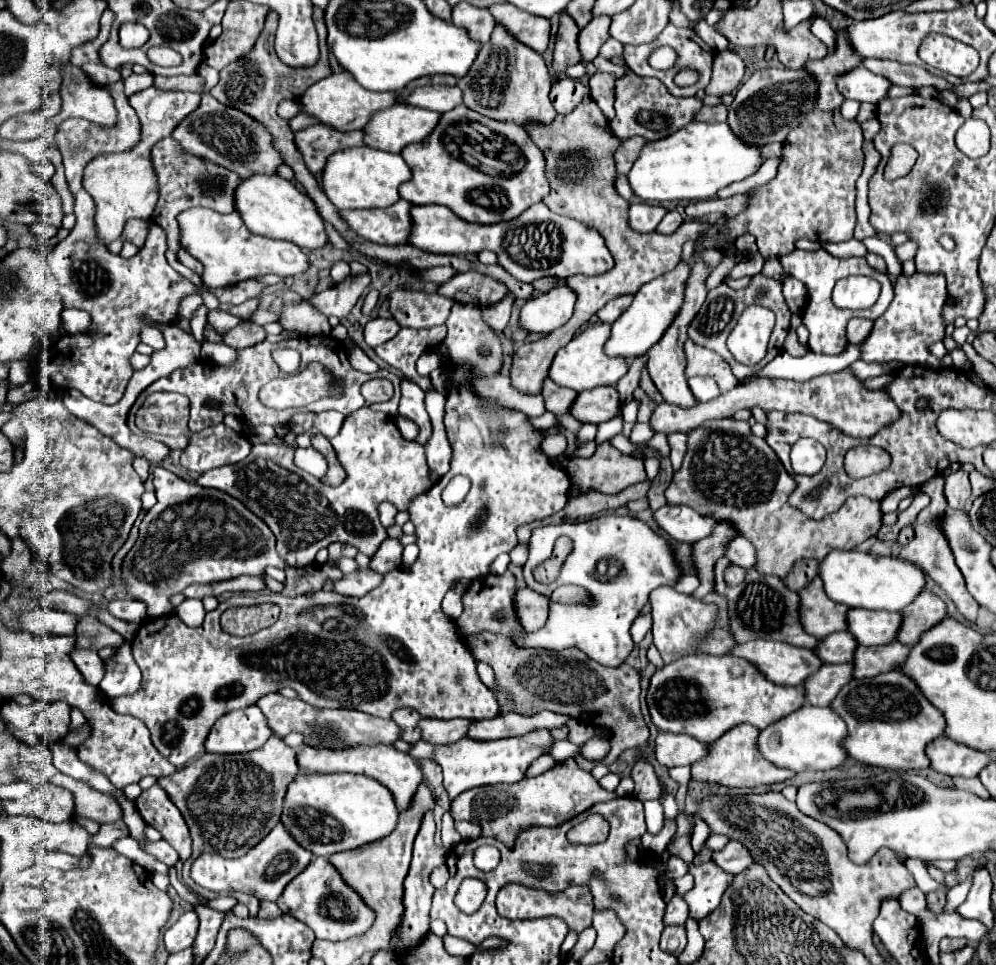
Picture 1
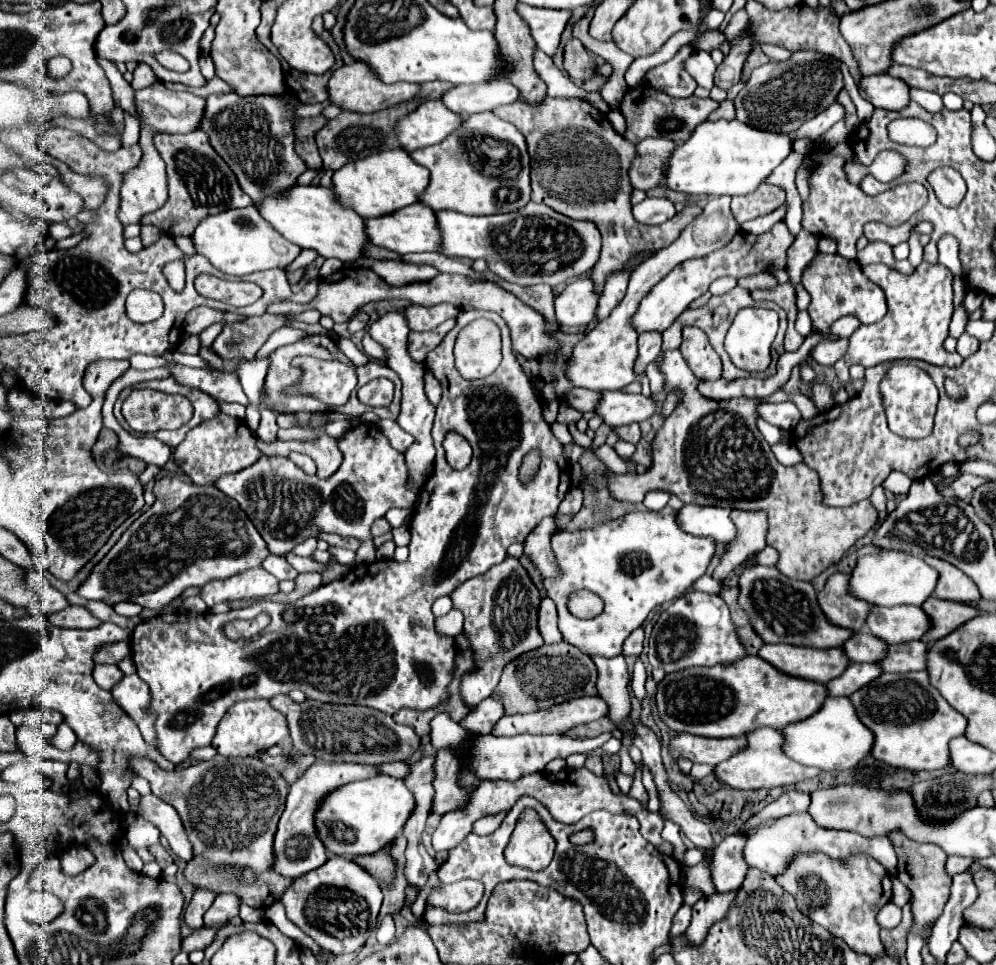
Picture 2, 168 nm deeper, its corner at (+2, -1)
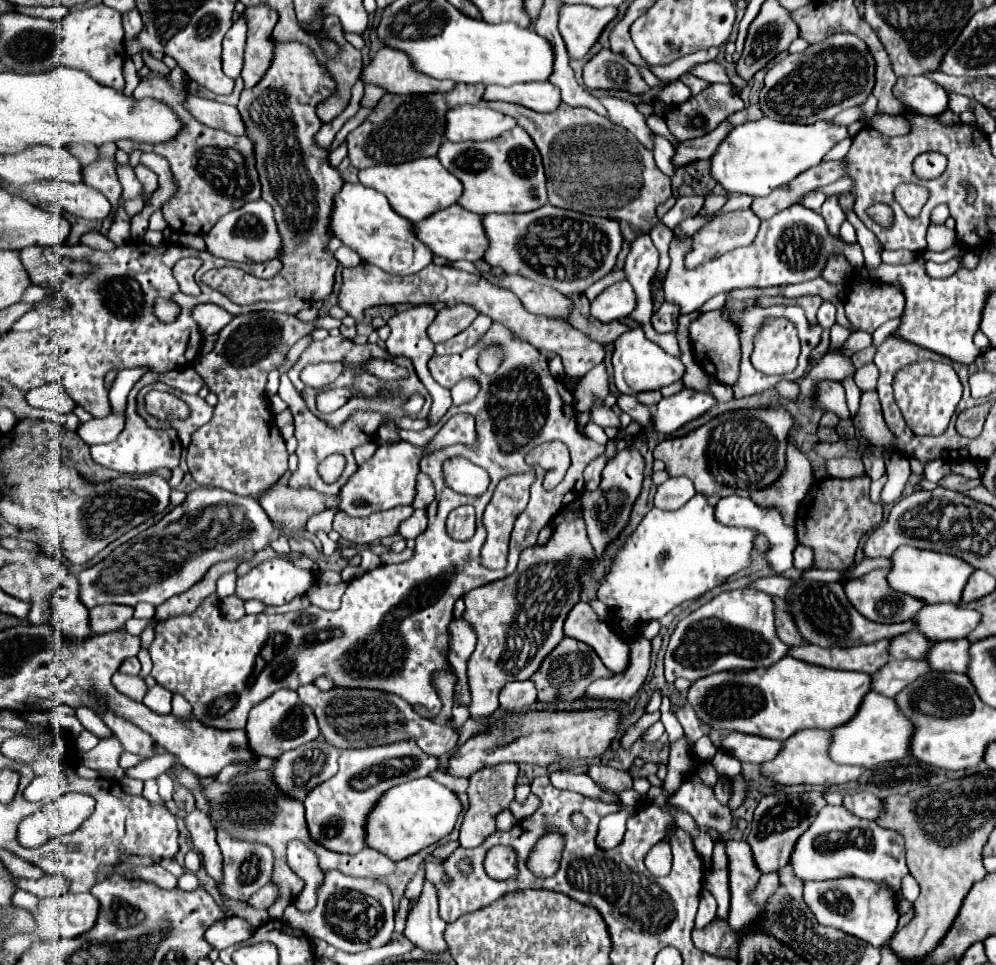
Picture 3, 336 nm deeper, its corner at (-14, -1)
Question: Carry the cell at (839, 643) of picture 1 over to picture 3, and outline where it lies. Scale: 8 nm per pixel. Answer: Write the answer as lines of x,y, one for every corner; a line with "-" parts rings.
912,630
912,632
906,632
906,634
894,636
892,644
888,644
888,654
892,658
914,658
914,660
920,660
920,658
926,656
930,644
932,642
924,634
920,634
918,630

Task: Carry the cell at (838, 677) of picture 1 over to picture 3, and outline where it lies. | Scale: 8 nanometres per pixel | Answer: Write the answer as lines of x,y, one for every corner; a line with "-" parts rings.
890,660
880,672
872,674
872,690
892,698
928,670
930,666
926,660

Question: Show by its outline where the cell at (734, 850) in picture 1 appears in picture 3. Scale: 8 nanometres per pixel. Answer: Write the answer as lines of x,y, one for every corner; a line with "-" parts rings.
824,806
812,826
796,840
790,862
792,872
800,880
832,880
858,876
874,882
886,882
894,888
896,900
902,900
900,880
908,874
904,838
888,828
852,816
842,806

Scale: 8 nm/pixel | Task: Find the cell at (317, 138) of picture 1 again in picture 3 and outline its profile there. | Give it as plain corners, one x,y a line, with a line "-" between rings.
456,84
448,94
382,96
382,100
372,108
372,114
346,138
350,164
360,170
376,164
400,164
422,156
436,156
438,146
444,140
446,110
460,104
478,104
482,94
484,84

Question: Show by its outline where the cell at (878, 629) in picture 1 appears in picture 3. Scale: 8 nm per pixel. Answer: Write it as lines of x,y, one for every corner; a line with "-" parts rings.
926,604
920,614
912,618
918,632
924,632
928,640
956,640
964,638
980,622
980,614
956,604

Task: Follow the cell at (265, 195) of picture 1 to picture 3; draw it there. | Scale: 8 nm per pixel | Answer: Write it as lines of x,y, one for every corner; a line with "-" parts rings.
346,182
336,194
330,216
330,234
344,246
356,250
364,262
374,264
388,274
416,274
432,262
432,252
414,238
412,224
398,216
380,192
362,184

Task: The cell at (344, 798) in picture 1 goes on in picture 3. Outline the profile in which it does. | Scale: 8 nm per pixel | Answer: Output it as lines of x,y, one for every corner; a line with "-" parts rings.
432,778
408,780
384,792
384,796
372,806
372,812
368,812
366,846
384,852
390,860
404,860
448,836
458,820
460,810
462,804
456,794

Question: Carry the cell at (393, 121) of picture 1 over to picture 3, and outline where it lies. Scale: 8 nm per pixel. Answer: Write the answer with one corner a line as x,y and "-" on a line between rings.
464,104
450,108
446,116
444,138
450,142
462,140
490,140
516,126
516,120
504,116
486,104

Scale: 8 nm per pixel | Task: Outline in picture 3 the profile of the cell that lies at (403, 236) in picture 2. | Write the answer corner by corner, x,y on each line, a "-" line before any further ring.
454,204
448,208
442,208
440,212
434,212
434,216
428,216
416,224
412,224
416,228
416,238
422,244
428,244
428,248
436,254
442,256
446,260
470,260
476,262
482,258
484,248
486,248
486,236
480,224
480,216
474,212
464,210
462,206

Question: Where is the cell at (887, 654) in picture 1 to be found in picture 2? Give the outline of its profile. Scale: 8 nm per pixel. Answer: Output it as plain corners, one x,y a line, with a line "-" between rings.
912,640
906,644
894,644
888,650
888,660
882,660
880,666
884,672
912,672
912,670
926,670
926,652
928,644
922,640

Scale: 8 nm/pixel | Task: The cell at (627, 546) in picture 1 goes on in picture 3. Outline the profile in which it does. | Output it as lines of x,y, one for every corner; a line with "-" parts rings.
696,494
692,500
688,500
682,508
674,512
652,508
642,518
632,536
626,538
624,546
616,552
606,576
598,584
598,600
610,608
610,620
608,620
610,628
614,630
616,636
630,642
632,638
638,636
640,624
650,620
660,620
674,606
686,600
696,600
714,586
720,586
732,574
744,570
750,564
750,548
754,538
756,534
752,530
728,528
718,524
714,520
714,508
706,502
702,494

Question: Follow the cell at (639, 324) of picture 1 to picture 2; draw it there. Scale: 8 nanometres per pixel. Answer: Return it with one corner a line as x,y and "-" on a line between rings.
780,220
764,234
756,236
756,234
740,232
724,248
712,252
712,256
706,256
700,260
686,260
684,264
678,264
640,302
640,308
638,308
636,316
632,318
636,324
636,330
650,332
652,328
656,328
658,332
664,332
688,308
688,304
692,300
696,300
698,296
708,292
708,286
716,278
722,278
722,276
744,278
744,276
752,276
752,274
774,274
776,270
786,270
786,252
792,246
792,242
794,242
794,234
788,230
786,222

